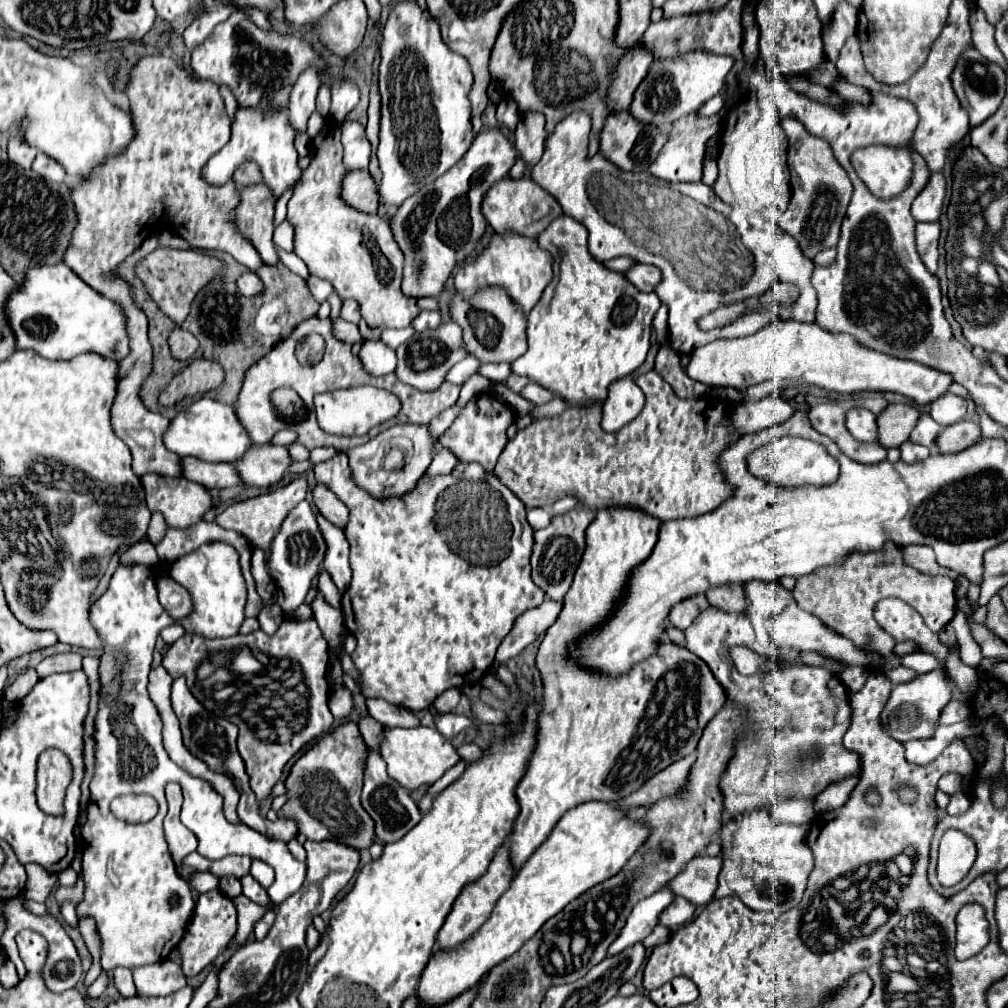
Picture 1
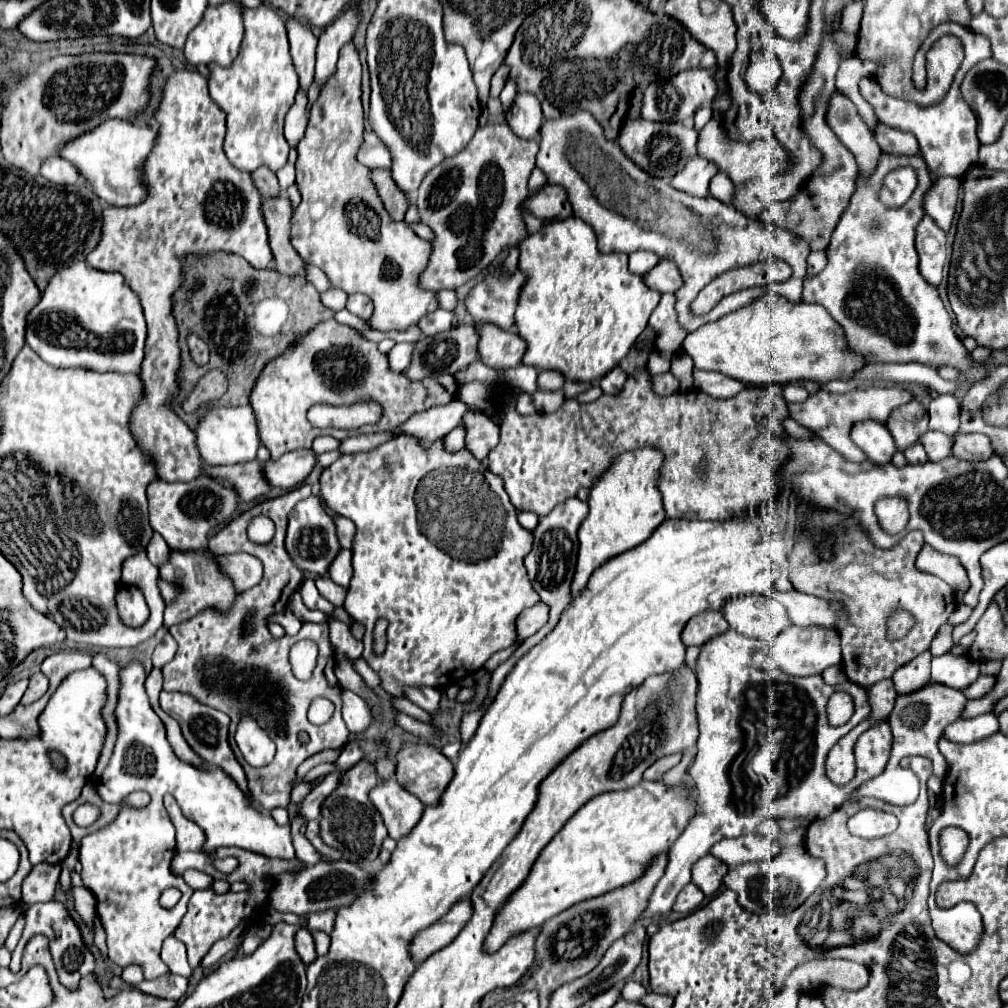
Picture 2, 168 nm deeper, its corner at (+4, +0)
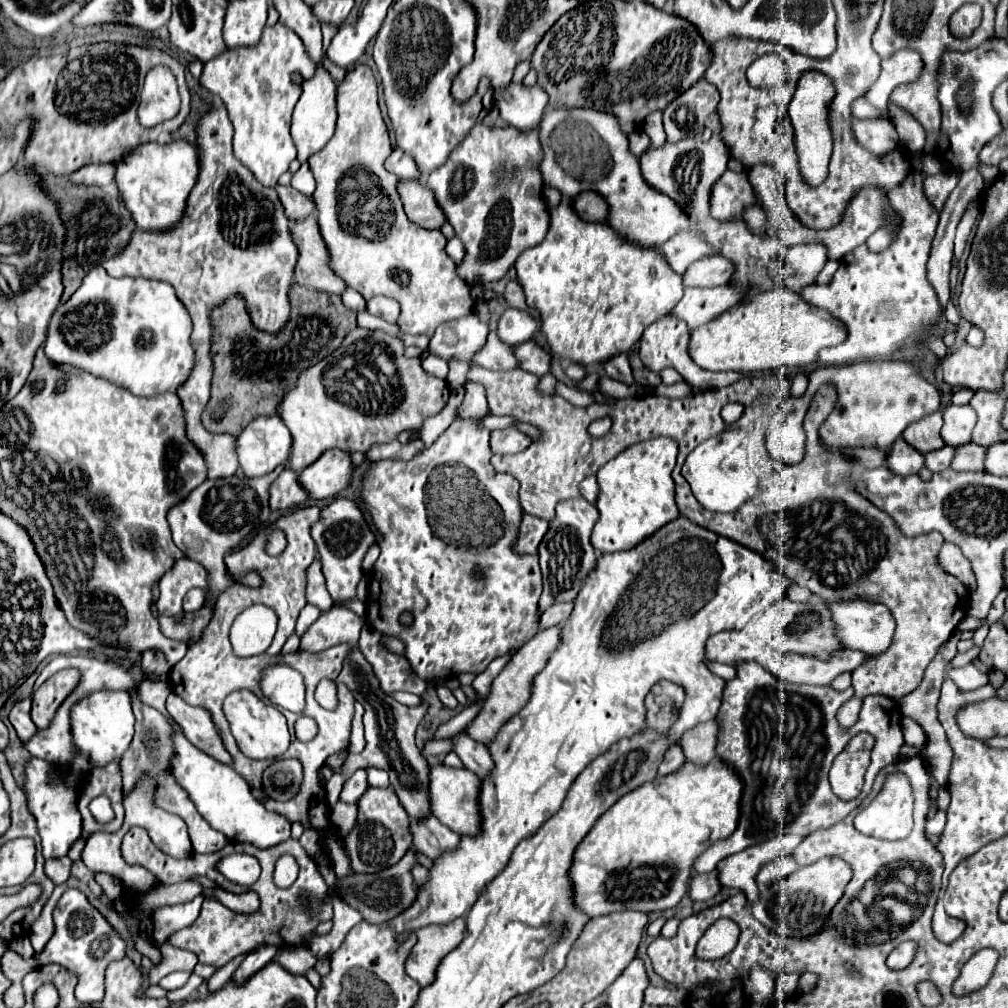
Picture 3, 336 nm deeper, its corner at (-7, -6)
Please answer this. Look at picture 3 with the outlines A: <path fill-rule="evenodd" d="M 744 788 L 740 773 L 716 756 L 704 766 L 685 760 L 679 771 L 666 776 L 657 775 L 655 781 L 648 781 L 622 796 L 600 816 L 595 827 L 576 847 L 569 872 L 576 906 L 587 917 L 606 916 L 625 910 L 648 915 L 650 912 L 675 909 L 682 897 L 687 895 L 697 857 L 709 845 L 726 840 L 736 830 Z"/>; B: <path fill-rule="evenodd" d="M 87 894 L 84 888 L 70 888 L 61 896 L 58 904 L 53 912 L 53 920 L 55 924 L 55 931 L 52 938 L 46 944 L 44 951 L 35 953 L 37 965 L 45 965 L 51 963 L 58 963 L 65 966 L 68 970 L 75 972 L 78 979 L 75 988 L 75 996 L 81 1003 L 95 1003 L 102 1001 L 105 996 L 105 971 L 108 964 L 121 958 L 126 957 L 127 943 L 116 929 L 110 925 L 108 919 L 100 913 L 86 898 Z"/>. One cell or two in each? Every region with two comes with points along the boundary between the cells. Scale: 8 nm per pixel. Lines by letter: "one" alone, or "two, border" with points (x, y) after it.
A: one
B: one

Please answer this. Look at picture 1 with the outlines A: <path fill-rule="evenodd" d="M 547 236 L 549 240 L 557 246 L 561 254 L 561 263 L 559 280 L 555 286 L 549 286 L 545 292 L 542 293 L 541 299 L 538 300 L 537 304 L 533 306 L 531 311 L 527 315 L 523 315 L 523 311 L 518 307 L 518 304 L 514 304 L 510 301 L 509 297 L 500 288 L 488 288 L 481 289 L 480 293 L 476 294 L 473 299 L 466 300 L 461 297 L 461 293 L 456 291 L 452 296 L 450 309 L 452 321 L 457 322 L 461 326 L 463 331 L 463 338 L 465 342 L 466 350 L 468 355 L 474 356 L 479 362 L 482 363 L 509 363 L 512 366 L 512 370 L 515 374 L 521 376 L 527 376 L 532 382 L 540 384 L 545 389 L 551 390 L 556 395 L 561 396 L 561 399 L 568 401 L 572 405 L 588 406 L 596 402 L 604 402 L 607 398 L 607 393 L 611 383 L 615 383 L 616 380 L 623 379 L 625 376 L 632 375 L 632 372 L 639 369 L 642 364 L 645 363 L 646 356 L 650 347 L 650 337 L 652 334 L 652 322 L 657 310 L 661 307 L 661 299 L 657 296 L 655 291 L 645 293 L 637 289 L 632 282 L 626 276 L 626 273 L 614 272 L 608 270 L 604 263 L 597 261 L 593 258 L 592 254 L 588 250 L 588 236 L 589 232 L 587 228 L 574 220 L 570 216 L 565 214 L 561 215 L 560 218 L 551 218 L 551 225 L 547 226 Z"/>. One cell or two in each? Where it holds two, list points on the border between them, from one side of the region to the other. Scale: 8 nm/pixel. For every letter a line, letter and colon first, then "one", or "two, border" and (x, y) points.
A: two, border (526, 315), (525, 340), (527, 348), (511, 364)

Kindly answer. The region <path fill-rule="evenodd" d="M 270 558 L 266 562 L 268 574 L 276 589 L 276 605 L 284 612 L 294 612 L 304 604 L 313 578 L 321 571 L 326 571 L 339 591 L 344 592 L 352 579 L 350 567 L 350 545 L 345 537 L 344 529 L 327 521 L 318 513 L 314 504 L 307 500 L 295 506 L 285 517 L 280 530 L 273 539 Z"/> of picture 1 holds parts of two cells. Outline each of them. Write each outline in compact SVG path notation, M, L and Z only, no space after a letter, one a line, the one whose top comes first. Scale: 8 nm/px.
M303 500L285 517L276 538L273 539L271 556L266 562L268 574L275 583L275 604L284 612L297 611L297 608L304 604L305 597L312 587L313 578L324 571L325 554L326 543L318 523L318 511L314 504Z
M318 513L318 523L320 523L320 530L324 534L326 543L324 571L329 573L339 591L344 592L352 579L349 542L345 537L344 529L338 529L320 513Z

